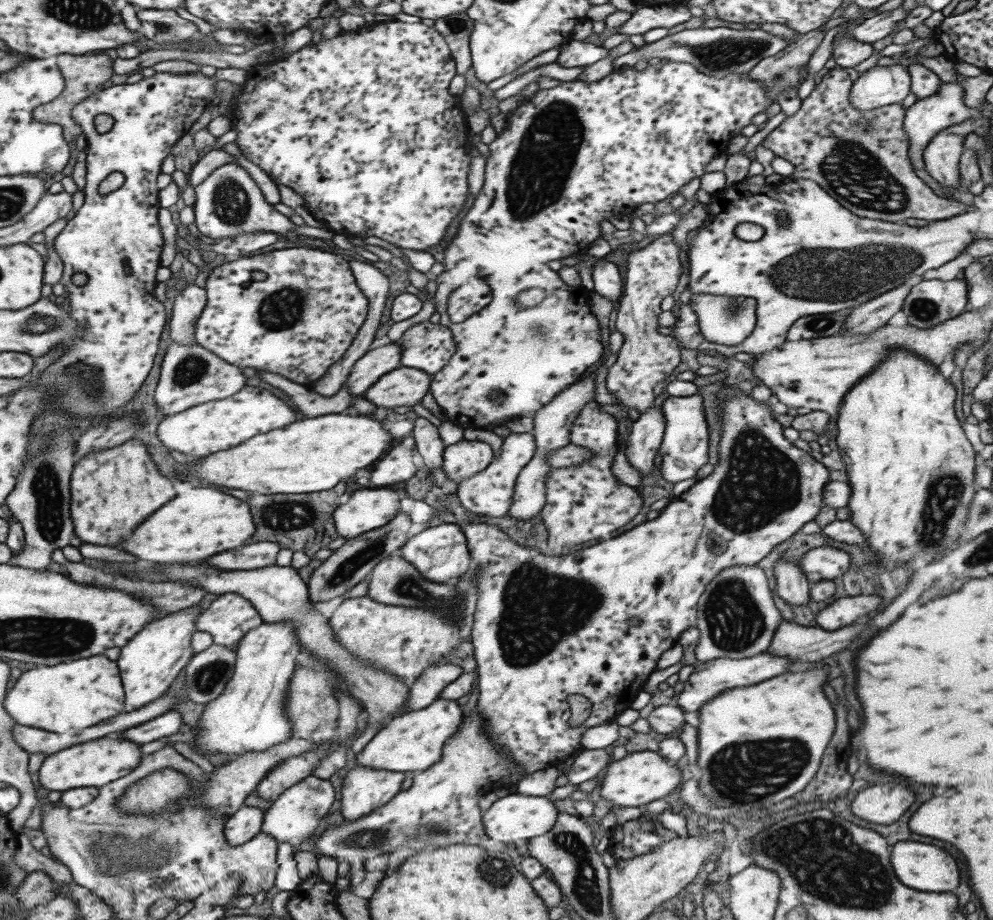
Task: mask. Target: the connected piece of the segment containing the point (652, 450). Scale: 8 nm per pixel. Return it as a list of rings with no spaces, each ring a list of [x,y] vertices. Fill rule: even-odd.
[[[651,405],[645,412],[641,412],[636,421],[631,422],[624,455],[627,462],[639,472],[640,476],[645,476],[653,468],[653,458],[660,447],[662,434],[664,431],[664,418],[660,407]]]

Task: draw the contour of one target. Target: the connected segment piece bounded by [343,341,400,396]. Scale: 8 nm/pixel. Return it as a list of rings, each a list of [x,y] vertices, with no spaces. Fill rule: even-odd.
[[[398,341],[386,342],[377,348],[370,348],[353,363],[343,385],[352,396],[361,395],[383,374],[398,368],[399,357]]]

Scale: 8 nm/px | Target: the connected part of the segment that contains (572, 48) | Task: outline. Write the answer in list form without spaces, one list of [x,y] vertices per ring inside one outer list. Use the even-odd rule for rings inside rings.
[[[574,39],[567,40],[565,44],[561,44],[559,54],[554,62],[565,68],[581,68],[582,66],[591,66],[593,62],[601,60],[607,56],[608,50],[602,46],[592,43],[576,41]]]

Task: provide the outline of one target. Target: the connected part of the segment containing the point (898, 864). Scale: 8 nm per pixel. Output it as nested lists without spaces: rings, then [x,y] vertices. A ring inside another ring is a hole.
[[[897,842],[891,846],[889,852],[891,868],[901,884],[913,890],[923,890],[923,892],[945,892],[951,890],[959,884],[959,868],[947,852],[935,848],[935,846],[925,846],[921,842]]]

